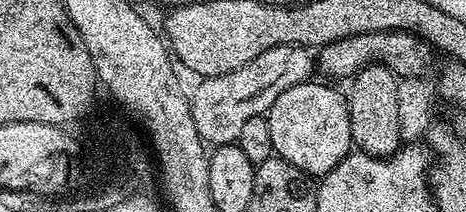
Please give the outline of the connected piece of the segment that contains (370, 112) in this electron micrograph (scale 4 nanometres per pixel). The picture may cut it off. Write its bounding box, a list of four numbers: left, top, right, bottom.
[345,64,403,157]

